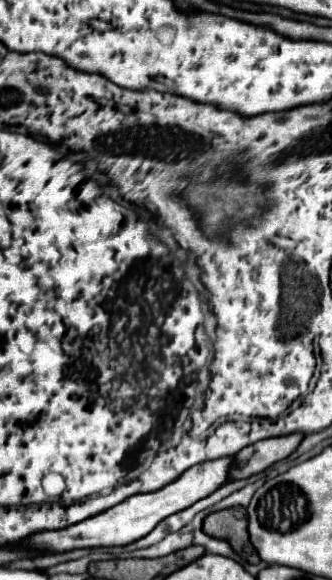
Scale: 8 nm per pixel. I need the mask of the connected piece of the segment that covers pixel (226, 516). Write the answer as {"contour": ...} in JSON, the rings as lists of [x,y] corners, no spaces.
{"contour":[[[229,507],[225,511],[207,515],[203,521],[203,531],[209,537],[229,541],[229,545],[241,559],[249,563],[261,561],[261,557],[253,549],[249,535],[247,535],[247,509],[245,507]]]}

